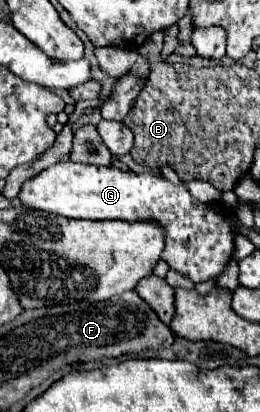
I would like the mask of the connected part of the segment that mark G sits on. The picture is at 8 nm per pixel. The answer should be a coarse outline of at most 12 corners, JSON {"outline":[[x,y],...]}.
{"outline":[[62,160],[24,206],[66,218],[154,220],[162,260],[218,278],[236,230],[186,182]]}

